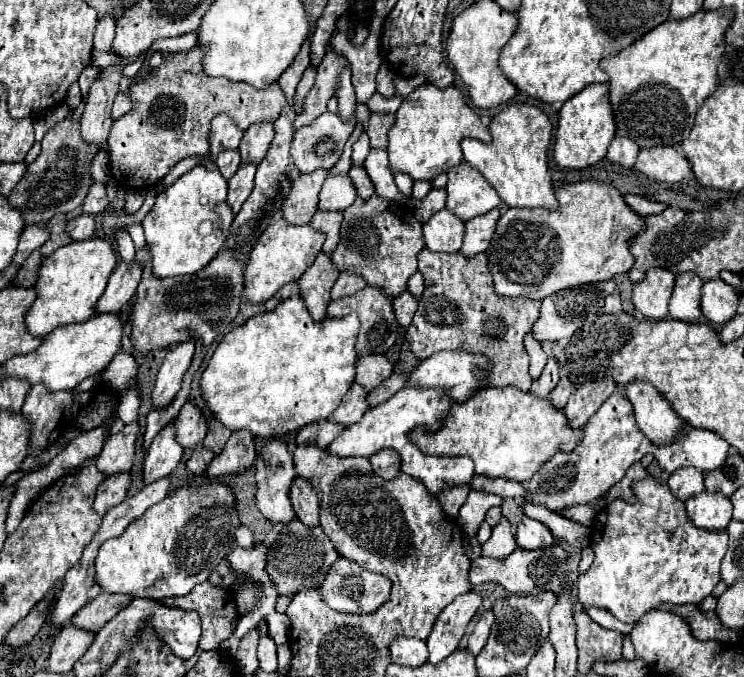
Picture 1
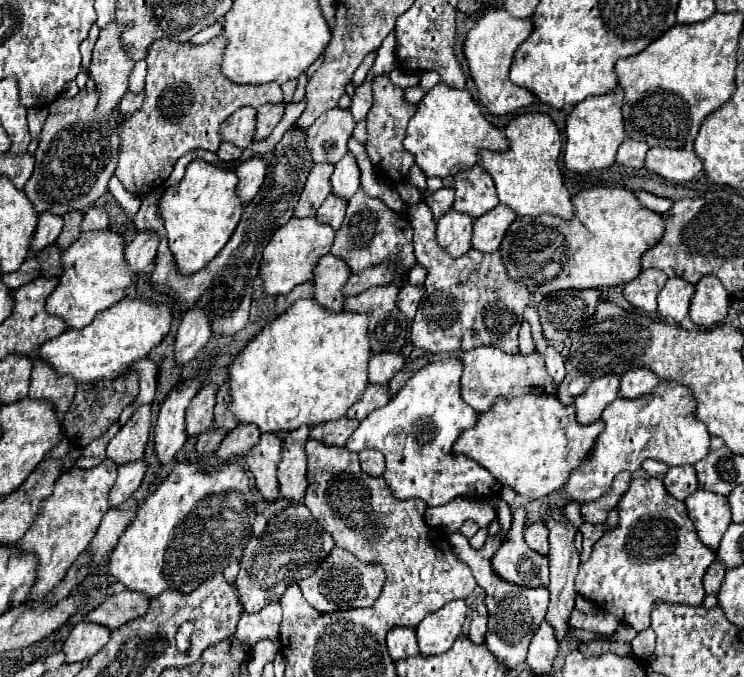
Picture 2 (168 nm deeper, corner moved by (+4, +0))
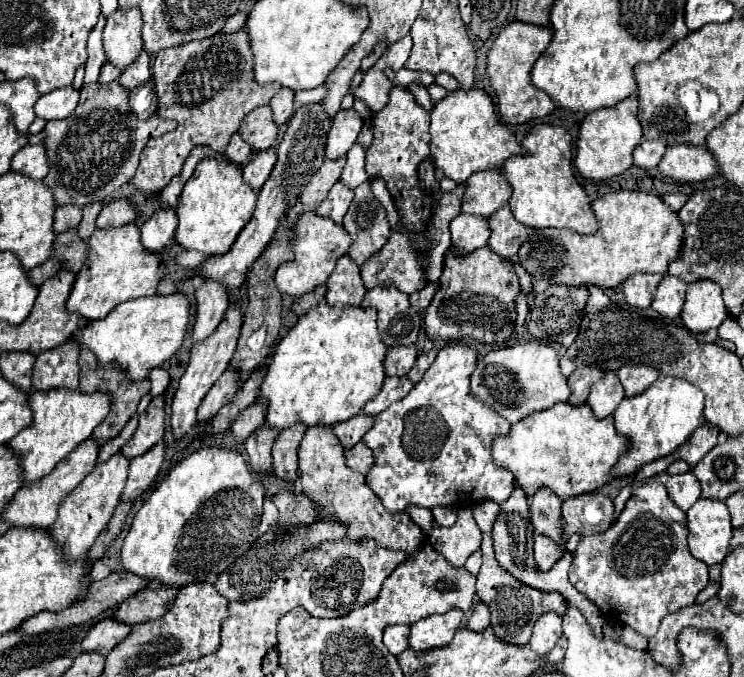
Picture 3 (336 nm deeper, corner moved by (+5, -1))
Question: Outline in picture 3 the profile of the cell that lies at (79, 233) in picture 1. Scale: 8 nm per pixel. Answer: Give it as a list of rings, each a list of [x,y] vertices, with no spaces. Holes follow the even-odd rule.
[[[115,198],[101,210],[97,218],[97,228],[117,228],[135,222],[135,218],[137,208],[129,202],[129,198]]]

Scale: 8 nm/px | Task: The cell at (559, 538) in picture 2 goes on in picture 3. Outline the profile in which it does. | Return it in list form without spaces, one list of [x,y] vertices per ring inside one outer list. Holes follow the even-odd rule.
[[[549,488],[537,490],[529,498],[531,522],[539,534],[549,536],[551,540],[565,544],[563,540],[563,520],[561,520],[561,500],[549,492]]]

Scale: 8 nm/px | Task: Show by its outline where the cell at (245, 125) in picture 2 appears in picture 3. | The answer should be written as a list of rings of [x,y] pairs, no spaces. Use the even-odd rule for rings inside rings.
[[[261,106],[253,112],[249,112],[239,128],[239,134],[255,148],[255,150],[267,150],[277,142],[279,126],[273,120],[273,112],[269,106]]]

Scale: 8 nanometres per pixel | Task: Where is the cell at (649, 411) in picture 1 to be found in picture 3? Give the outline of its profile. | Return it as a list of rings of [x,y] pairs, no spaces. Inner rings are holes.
[[[627,364],[621,366],[617,372],[623,388],[625,388],[625,396],[637,396],[641,392],[645,392],[659,376],[659,372],[651,366],[635,366],[635,364]]]

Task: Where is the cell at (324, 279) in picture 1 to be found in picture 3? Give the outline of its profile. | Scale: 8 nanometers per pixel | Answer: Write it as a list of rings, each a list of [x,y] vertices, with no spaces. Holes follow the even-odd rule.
[[[343,256],[337,262],[337,268],[327,280],[327,302],[331,306],[347,304],[347,306],[359,306],[367,288],[359,276],[359,266],[349,258]]]

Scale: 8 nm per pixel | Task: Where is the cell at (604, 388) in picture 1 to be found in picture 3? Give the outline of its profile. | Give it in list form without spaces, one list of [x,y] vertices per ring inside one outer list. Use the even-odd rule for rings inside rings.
[[[609,372],[609,374],[605,374],[605,378],[601,378],[599,382],[595,382],[591,386],[587,404],[593,408],[593,414],[597,418],[607,418],[615,412],[615,408],[619,406],[619,402],[623,398],[625,398],[625,394],[623,394],[617,374]]]

